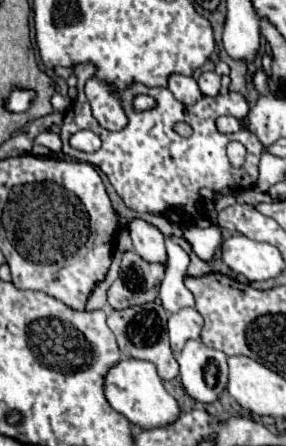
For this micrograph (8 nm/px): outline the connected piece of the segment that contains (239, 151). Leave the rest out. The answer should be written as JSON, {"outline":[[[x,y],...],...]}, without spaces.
{"outline":[[[231,141],[227,145],[227,155],[232,166],[239,168],[243,166],[239,164],[239,157],[245,156],[245,147],[237,141]]]}

